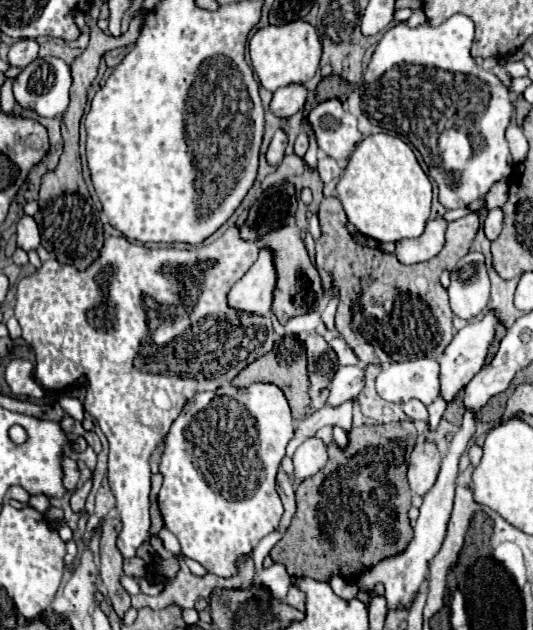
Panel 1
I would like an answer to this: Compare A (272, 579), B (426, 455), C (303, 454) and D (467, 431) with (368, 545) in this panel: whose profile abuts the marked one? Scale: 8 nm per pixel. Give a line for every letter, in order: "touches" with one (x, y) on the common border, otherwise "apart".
A: touches (285, 568)
B: touches (407, 467)
C: touches (319, 470)
D: touches (391, 556)

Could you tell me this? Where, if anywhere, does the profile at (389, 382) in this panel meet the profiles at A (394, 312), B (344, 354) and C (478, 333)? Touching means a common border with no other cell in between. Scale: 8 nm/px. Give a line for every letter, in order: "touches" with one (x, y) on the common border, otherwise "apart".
A: touches (422, 357)
B: apart
C: touches (439, 376)

